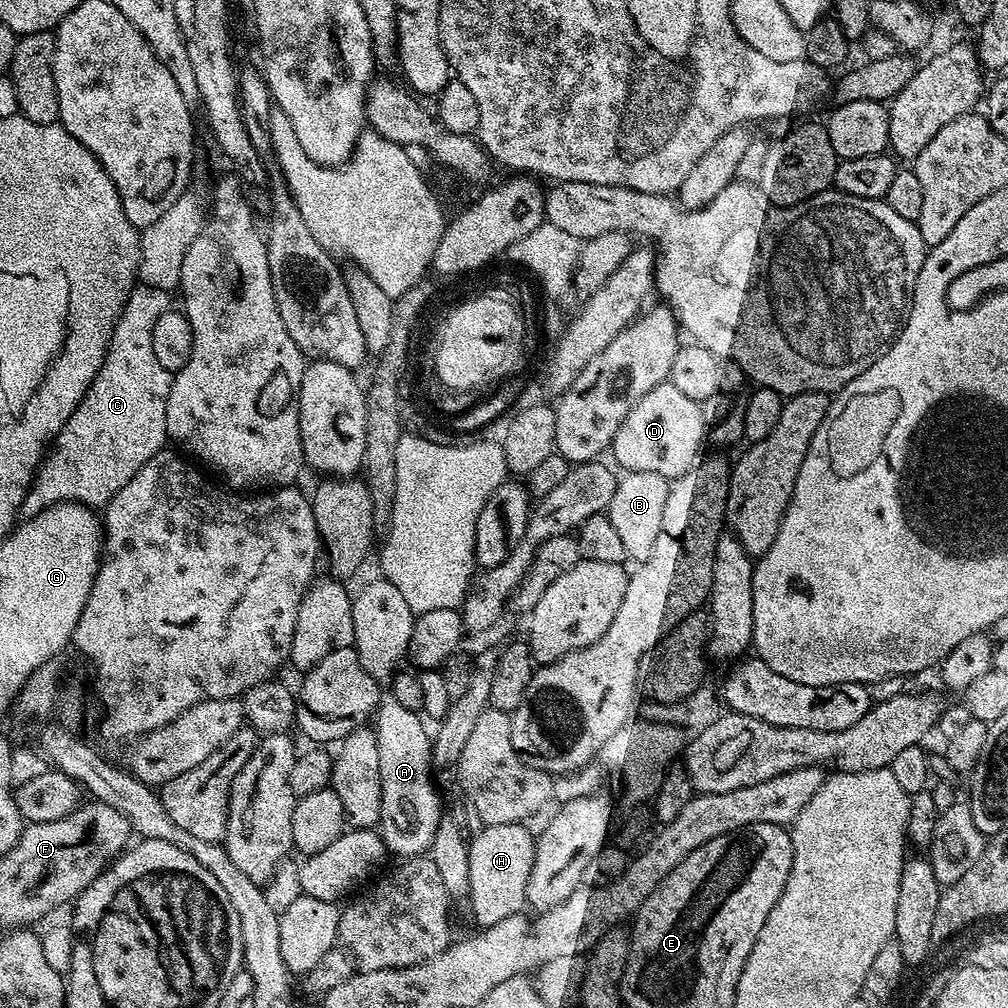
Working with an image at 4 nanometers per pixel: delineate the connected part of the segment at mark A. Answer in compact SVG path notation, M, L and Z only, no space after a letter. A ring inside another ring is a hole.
M390 690L381 691L380 704L374 713L374 731L378 738L378 766L382 782L379 833L387 853L411 858L427 853L437 827L444 818L442 802L432 780L431 735L424 730L421 715L395 701Z

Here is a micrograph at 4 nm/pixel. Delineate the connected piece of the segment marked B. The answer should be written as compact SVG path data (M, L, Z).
M650 470L625 471L623 475L616 481L614 498L610 498L606 515L624 544L628 560L643 562L650 558L658 530L662 530L662 513L666 507L666 498L670 495L670 480L669 477L654 474Z

